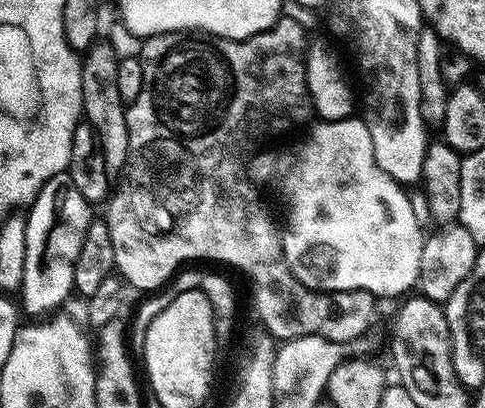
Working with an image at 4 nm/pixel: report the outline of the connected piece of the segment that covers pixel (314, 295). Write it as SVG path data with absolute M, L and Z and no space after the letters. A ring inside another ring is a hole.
M283 16L272 28L240 40L177 30L154 34L141 45L144 88L140 88L140 96L127 105L128 156L104 206L104 221L112 235L117 273L136 289L154 292L165 287L184 264L194 264L197 258L207 258L210 262L223 262L239 270L250 281L254 310L266 325L263 326L265 333L276 340L320 336L329 342L349 344L361 334L368 333L374 322L374 295L338 292L331 297L329 293L310 290L296 281L282 255L279 223L274 223L273 216L266 211L258 195L261 193L248 177L248 159L256 150L254 142L274 138L292 129L297 122L311 117L310 93L306 87L308 37L305 28L296 19ZM134 186L147 186L154 190L154 194L150 190L144 191L143 200L150 202L154 198L155 204L166 210L163 218L147 220L147 228L154 233L147 242L134 238L134 234L142 230L141 220L134 218Z

